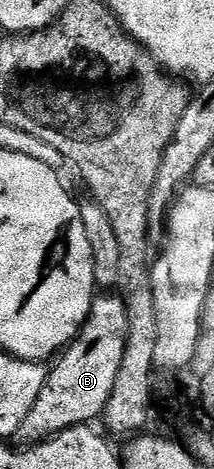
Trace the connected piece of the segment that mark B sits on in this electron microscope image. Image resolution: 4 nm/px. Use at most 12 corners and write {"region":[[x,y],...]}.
{"region":[[121,297],[49,367],[17,437],[44,442],[101,419],[130,321]]}

